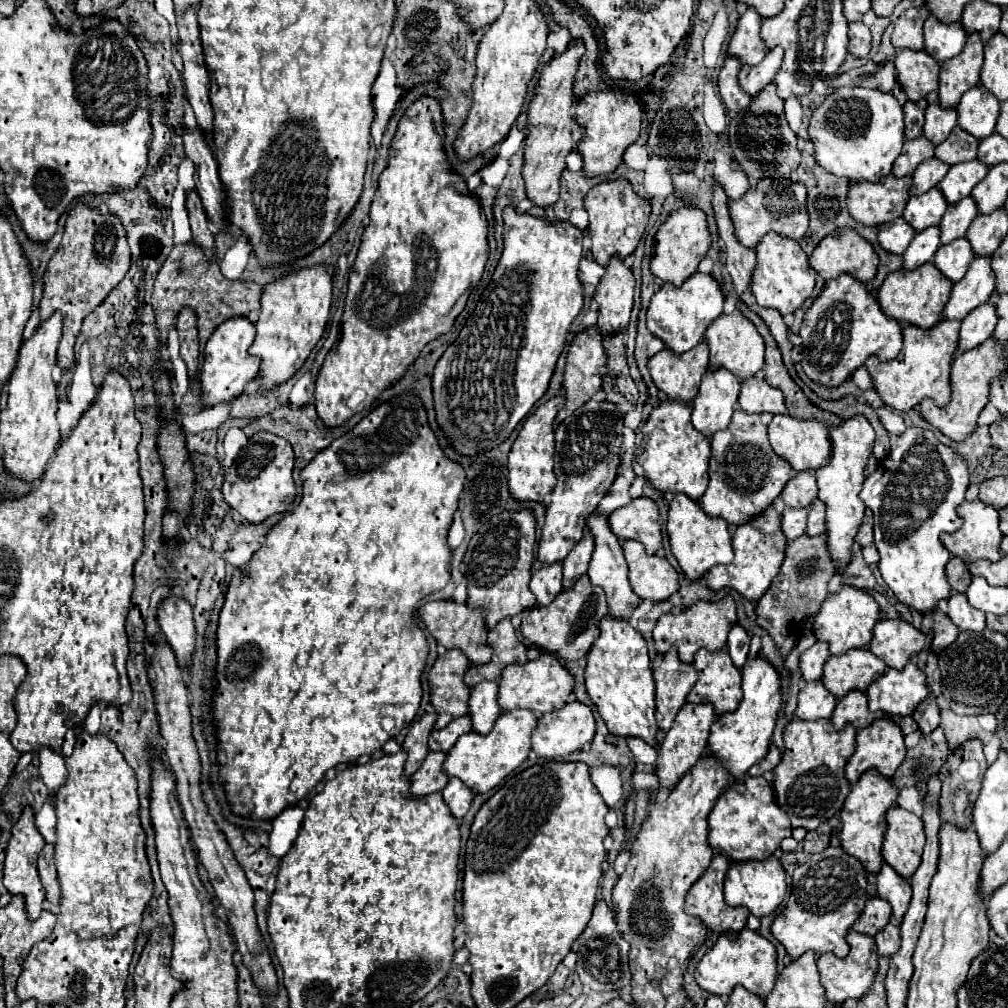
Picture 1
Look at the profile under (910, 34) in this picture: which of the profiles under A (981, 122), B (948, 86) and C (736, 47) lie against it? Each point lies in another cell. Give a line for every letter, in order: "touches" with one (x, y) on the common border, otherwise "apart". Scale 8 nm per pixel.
A: apart
B: apart
C: apart

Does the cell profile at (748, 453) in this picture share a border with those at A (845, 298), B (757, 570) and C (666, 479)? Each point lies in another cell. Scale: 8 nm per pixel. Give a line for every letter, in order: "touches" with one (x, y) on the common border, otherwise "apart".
A: apart
B: touches (752, 519)
C: touches (707, 470)

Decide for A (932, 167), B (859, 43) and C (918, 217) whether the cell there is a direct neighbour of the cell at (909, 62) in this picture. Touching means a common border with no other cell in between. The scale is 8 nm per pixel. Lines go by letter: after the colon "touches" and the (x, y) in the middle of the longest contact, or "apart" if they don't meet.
A: apart
B: apart
C: apart

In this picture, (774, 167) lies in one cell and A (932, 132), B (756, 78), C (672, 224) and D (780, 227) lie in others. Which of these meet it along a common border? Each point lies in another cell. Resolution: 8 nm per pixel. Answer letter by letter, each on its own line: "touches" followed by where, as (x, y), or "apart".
A: apart
B: touches (762, 89)
C: apart
D: touches (764, 177)

